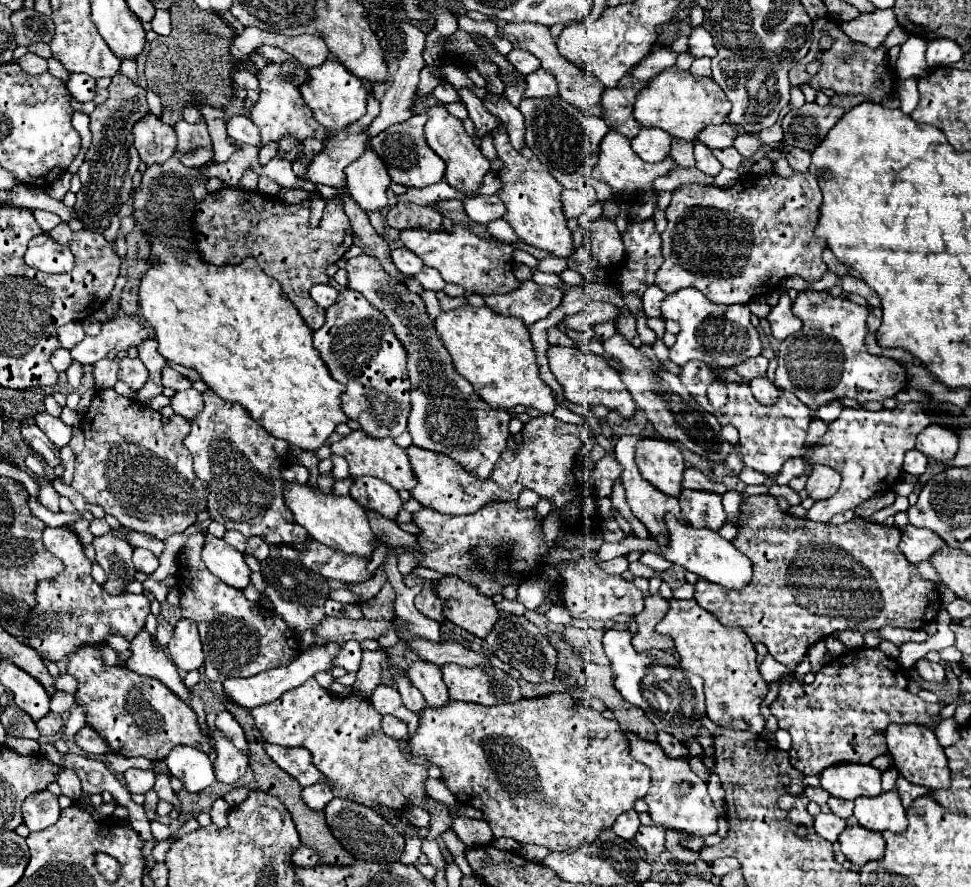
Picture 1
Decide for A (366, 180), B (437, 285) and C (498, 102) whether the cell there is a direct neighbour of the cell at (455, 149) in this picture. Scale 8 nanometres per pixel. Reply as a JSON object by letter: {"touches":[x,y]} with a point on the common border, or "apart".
{"A":"apart","B":"apart","C":"apart"}

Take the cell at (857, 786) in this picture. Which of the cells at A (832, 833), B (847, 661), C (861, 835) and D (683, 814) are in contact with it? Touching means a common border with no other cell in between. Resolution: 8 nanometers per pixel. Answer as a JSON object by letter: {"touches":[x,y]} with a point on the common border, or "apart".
{"A":"apart","B":{"touches":[845,762]},"C":"apart","D":"apart"}

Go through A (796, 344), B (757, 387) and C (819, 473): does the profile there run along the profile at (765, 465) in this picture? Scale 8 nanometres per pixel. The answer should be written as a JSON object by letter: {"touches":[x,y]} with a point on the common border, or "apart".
{"A":{"touches":[799,399]},"B":{"touches":[759,400]},"C":"apart"}

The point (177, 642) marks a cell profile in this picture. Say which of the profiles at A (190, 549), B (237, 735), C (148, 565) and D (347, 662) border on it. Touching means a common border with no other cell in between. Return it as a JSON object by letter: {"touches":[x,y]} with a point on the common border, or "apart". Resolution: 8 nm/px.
{"A":{"touches":[199,636]},"B":"apart","C":"apart","D":"apart"}

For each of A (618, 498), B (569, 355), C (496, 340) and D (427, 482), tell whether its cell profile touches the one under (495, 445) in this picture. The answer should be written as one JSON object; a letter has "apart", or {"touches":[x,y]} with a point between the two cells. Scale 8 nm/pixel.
{"A":"apart","B":"apart","C":{"touches":[463,375]},"D":{"touches":[459,463]}}

